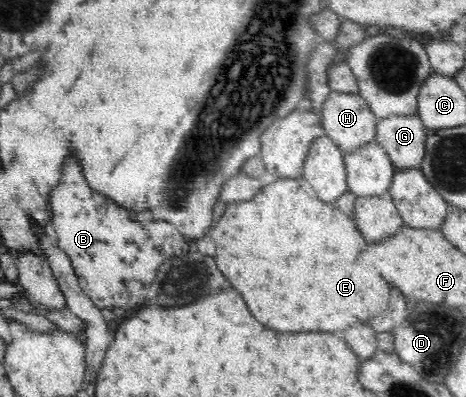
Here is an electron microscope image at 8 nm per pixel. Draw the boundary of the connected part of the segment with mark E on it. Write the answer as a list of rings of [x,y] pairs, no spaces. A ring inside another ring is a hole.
[[[303,177],[296,179],[279,178],[272,184],[261,187],[260,192],[249,201],[242,200],[241,203],[227,205],[223,217],[217,221],[217,225],[212,225],[210,231],[209,235],[211,235],[215,244],[215,261],[217,261],[219,269],[223,271],[223,275],[227,279],[231,279],[233,287],[243,295],[243,299],[247,301],[247,307],[251,309],[255,319],[259,319],[259,323],[263,323],[267,327],[273,327],[277,331],[329,331],[339,333],[339,329],[344,330],[343,327],[349,327],[351,323],[360,324],[359,321],[367,321],[369,317],[375,317],[383,309],[383,303],[379,303],[379,293],[389,293],[389,285],[387,285],[385,279],[381,279],[381,275],[375,275],[375,271],[359,267],[361,265],[359,261],[369,261],[369,259],[367,259],[367,241],[361,237],[354,218],[343,213],[335,203],[324,203],[319,200],[313,188]]]

